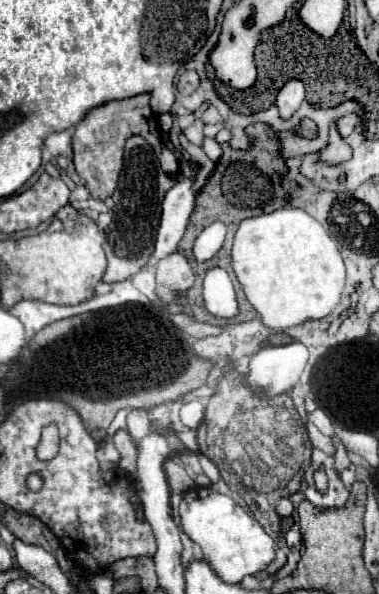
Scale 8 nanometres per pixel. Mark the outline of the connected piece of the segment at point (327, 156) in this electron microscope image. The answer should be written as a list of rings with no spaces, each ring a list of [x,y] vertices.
[[[336,121],[330,123],[330,139],[328,139],[328,149],[322,151],[322,159],[328,163],[342,163],[346,159],[350,159],[352,149],[340,139],[338,129],[336,129]]]

